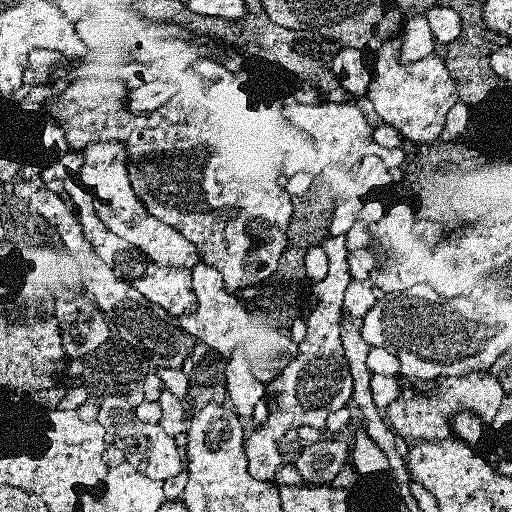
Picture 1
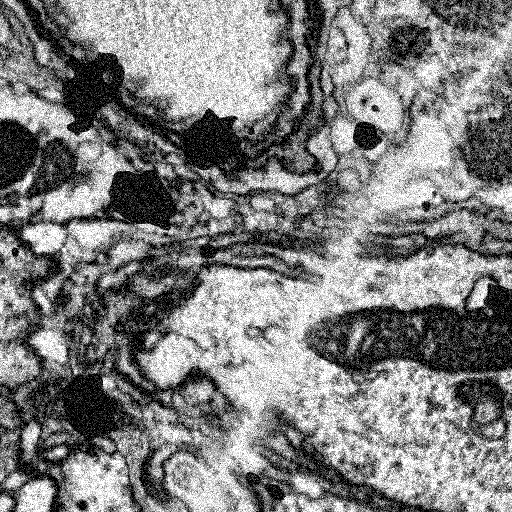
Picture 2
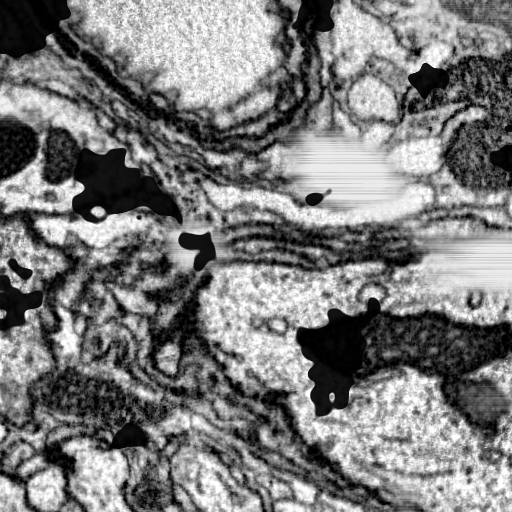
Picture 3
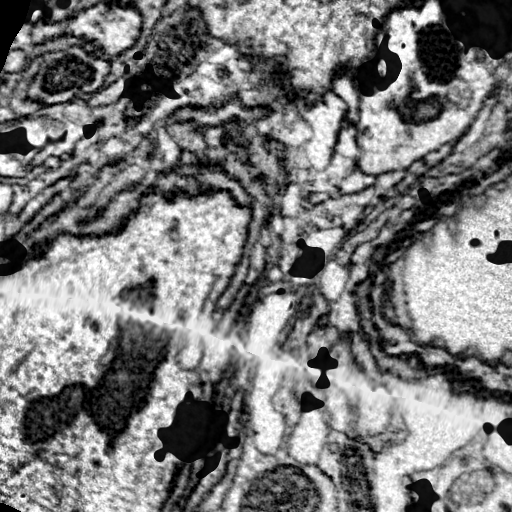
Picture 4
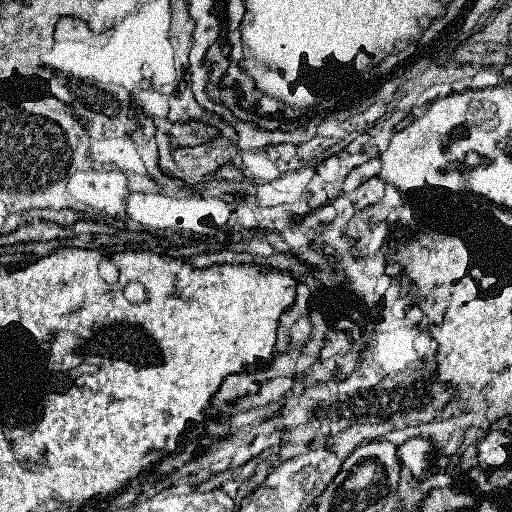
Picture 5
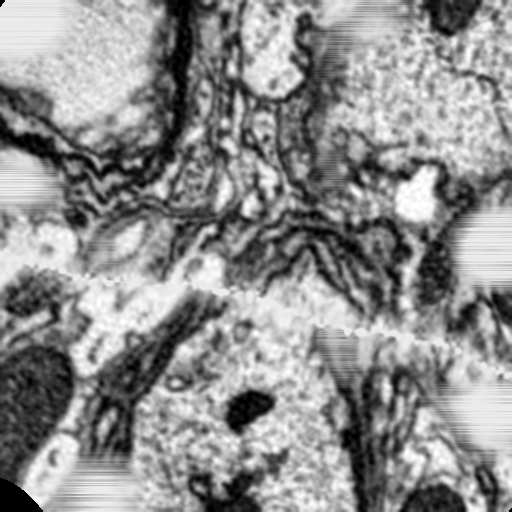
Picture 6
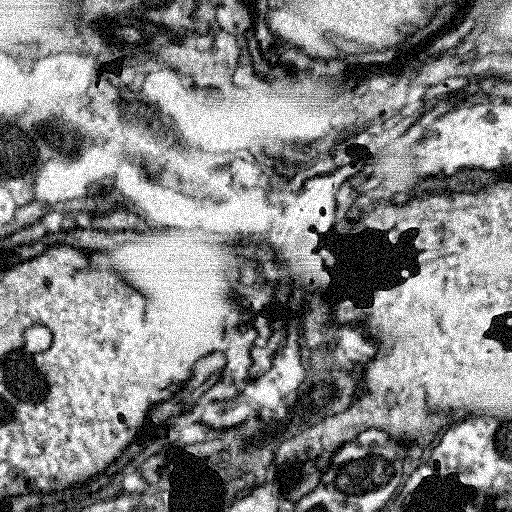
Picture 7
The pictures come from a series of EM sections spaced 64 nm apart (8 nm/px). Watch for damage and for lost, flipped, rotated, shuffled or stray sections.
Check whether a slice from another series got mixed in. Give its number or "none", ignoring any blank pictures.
1

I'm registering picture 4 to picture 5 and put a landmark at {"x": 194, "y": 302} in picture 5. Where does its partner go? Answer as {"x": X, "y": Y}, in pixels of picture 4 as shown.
{"x": 182, "y": 296}

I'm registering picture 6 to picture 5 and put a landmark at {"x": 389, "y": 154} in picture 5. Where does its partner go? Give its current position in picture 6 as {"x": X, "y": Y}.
{"x": 254, "y": 91}

